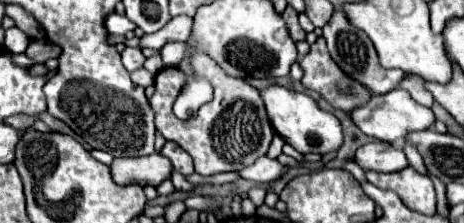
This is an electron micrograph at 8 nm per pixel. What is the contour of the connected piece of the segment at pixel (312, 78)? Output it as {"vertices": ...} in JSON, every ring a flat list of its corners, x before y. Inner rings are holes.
{"vertices":[[318,38,316,44,312,44,310,52,300,60,300,66,304,70,302,84,316,90,338,110,350,112,370,98,370,92,362,84,348,78,338,66,334,66,324,38]]}

